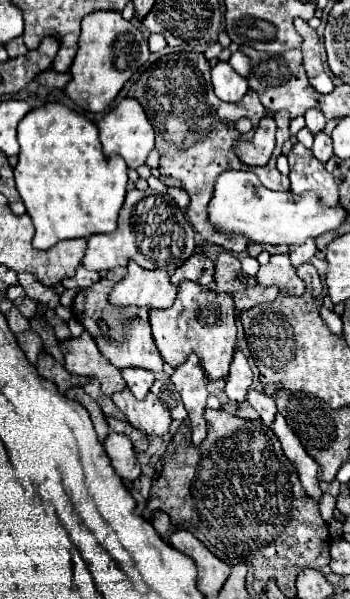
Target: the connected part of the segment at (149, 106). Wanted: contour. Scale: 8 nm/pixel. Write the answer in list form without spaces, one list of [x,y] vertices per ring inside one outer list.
[[[182,52],[182,54],[166,54],[160,60],[156,60],[138,82],[132,84],[128,90],[128,96],[136,98],[150,124],[156,130],[156,148],[160,150],[160,172],[168,178],[176,178],[182,182],[182,188],[190,196],[190,204],[186,208],[186,216],[192,222],[192,226],[204,236],[204,240],[224,246],[228,250],[240,252],[240,248],[247,247],[247,240],[240,235],[222,236],[216,234],[214,228],[206,222],[206,204],[210,200],[214,180],[224,170],[252,170],[266,188],[290,188],[288,176],[280,174],[276,168],[276,158],[270,158],[266,166],[246,166],[238,160],[234,152],[234,142],[248,140],[248,136],[238,134],[232,126],[220,124],[220,118],[224,120],[238,120],[240,116],[246,116],[256,126],[260,122],[260,116],[264,114],[258,94],[254,90],[248,90],[246,96],[236,104],[226,104],[220,98],[216,98],[212,84],[210,84],[210,64],[200,52]]]

